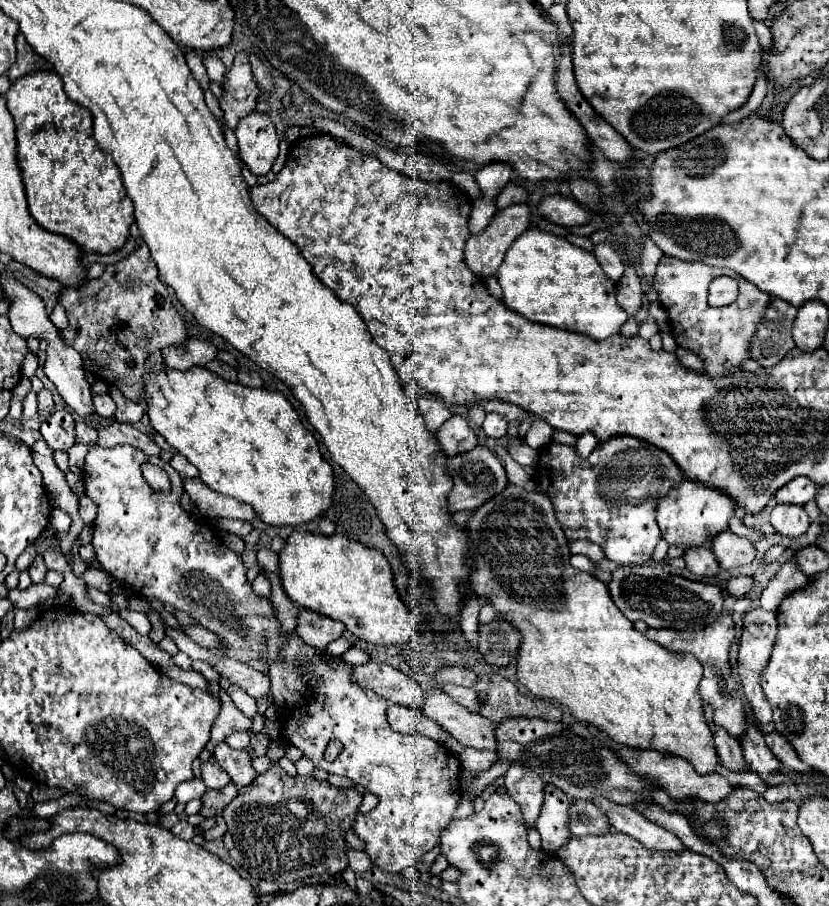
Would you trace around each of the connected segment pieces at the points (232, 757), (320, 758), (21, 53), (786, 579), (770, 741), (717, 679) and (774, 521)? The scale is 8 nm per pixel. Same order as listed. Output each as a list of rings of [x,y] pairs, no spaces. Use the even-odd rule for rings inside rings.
[[[217,743],[213,749],[213,757],[231,775],[237,787],[245,787],[257,777],[251,767],[252,758],[246,749],[237,750],[229,747],[227,743]]]
[[[93,445],[85,455],[83,475],[85,475],[85,495],[91,497],[93,503],[99,507],[97,519],[93,523],[91,543],[95,547],[101,567],[113,579],[125,583],[129,589],[133,589],[139,595],[155,597],[161,603],[169,603],[181,611],[187,611],[191,617],[195,617],[195,621],[201,627],[209,629],[219,637],[227,657],[231,659],[237,659],[247,665],[255,659],[261,659],[269,665],[277,659],[285,659],[287,663],[293,663],[297,667],[307,691],[313,697],[309,697],[305,705],[295,707],[291,711],[291,713],[299,713],[301,717],[305,715],[307,719],[287,719],[287,715],[281,717],[283,735],[293,747],[301,749],[301,753],[307,759],[311,759],[315,767],[325,769],[327,773],[335,773],[339,777],[347,777],[355,785],[363,785],[365,789],[369,789],[379,799],[377,809],[373,809],[367,815],[357,815],[353,821],[353,829],[357,837],[365,843],[365,853],[371,857],[373,865],[389,873],[399,873],[411,867],[427,851],[431,851],[439,843],[439,835],[449,825],[455,807],[461,799],[459,759],[429,737],[395,733],[387,723],[387,715],[385,715],[387,701],[381,695],[373,693],[371,689],[357,685],[357,681],[351,681],[353,665],[345,661],[335,663],[333,657],[323,649],[313,649],[311,645],[305,645],[305,641],[301,641],[301,637],[297,637],[295,631],[291,631],[291,635],[283,633],[271,599],[253,593],[243,559],[219,541],[219,535],[209,523],[195,521],[189,517],[189,513],[181,509],[179,497],[183,493],[183,481],[177,475],[177,471],[169,469],[169,463],[165,463],[159,457],[149,457],[143,451],[135,449],[133,445],[117,445],[113,449]],[[145,461],[159,465],[169,475],[171,479],[169,493],[155,491],[143,479],[141,463]],[[331,739],[341,741],[343,751],[337,755],[335,761],[325,761],[323,753]]]
[[[21,33],[17,35],[15,41],[17,41],[17,61],[13,63],[13,67],[7,73],[11,81],[17,81],[19,77],[29,75],[33,71],[47,71],[47,69],[51,69],[51,65],[31,49],[31,45],[25,41],[25,37]]]
[[[791,559],[781,567],[781,571],[763,589],[763,593],[759,597],[759,605],[767,611],[777,611],[781,601],[789,593],[793,593],[797,589],[803,589],[805,585],[807,585],[807,577],[797,569],[797,563]]]
[[[777,731],[765,735],[765,743],[767,743],[767,747],[775,753],[775,757],[785,765],[785,769],[797,771],[797,773],[805,773],[805,771],[809,769],[809,767],[805,767],[805,765],[801,763],[801,759],[797,757],[795,749],[793,749]]]
[[[721,615],[717,619],[715,627],[701,629],[701,631],[685,633],[685,631],[673,631],[673,629],[647,629],[645,635],[669,651],[679,651],[679,653],[689,651],[701,661],[705,673],[703,673],[699,691],[701,691],[703,701],[711,703],[715,709],[715,725],[721,725],[721,729],[729,731],[731,737],[737,737],[737,739],[743,737],[743,733],[747,729],[745,707],[741,703],[741,697],[737,691],[737,681],[733,679],[731,665],[729,665],[729,647],[731,647],[733,637],[735,637],[735,625],[733,625],[731,615]]]
[[[775,505],[771,511],[771,525],[779,535],[799,537],[809,527],[809,517],[799,505]]]

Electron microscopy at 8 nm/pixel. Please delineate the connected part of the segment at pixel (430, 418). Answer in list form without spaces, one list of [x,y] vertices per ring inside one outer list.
[[[425,399],[425,403],[421,403],[421,413],[425,417],[425,425],[429,431],[437,431],[449,417],[453,417],[453,411],[437,399]]]

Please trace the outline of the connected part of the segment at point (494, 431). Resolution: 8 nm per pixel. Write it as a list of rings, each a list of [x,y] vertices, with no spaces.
[[[487,413],[483,421],[485,435],[493,439],[503,439],[507,435],[507,427],[509,427],[509,421],[505,421],[505,417],[499,417],[499,413]]]

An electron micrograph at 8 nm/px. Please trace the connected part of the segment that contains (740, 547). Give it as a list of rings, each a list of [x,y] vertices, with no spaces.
[[[723,531],[721,535],[717,535],[713,539],[711,549],[713,549],[721,569],[725,569],[725,571],[749,565],[757,555],[755,545],[747,537],[739,537],[733,531]]]

